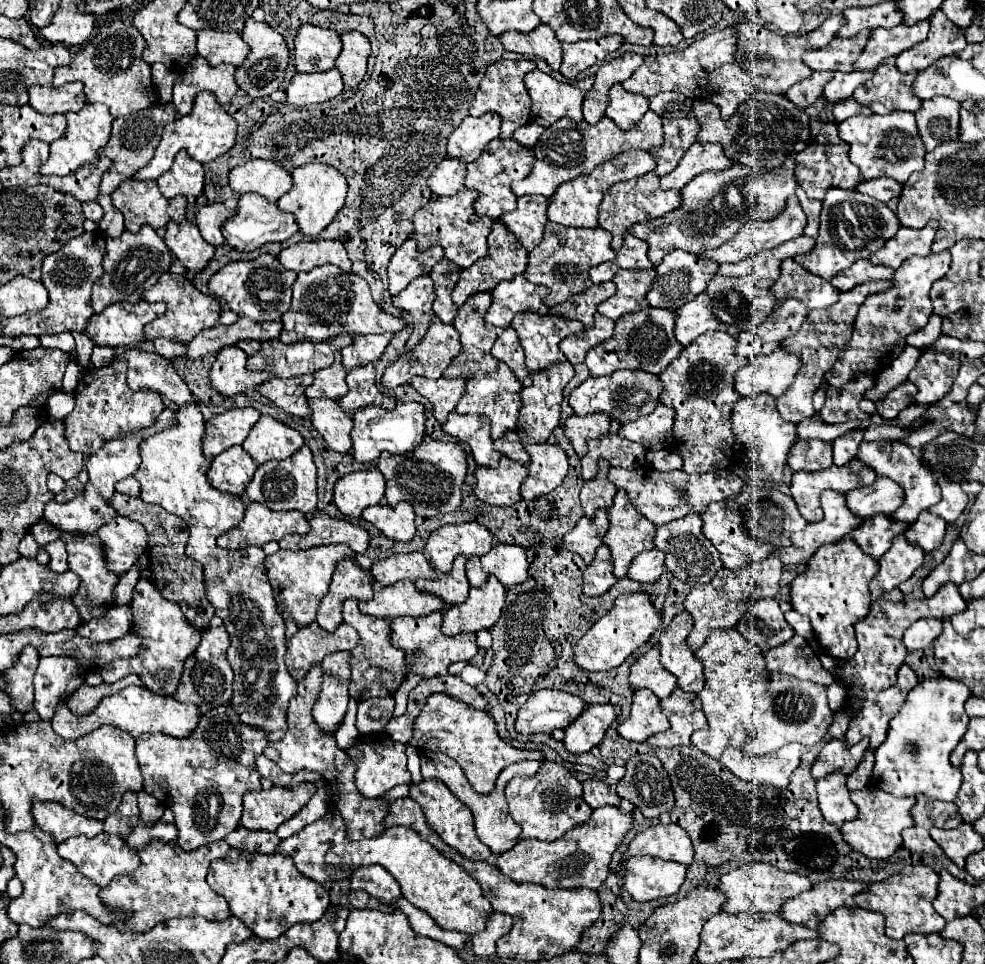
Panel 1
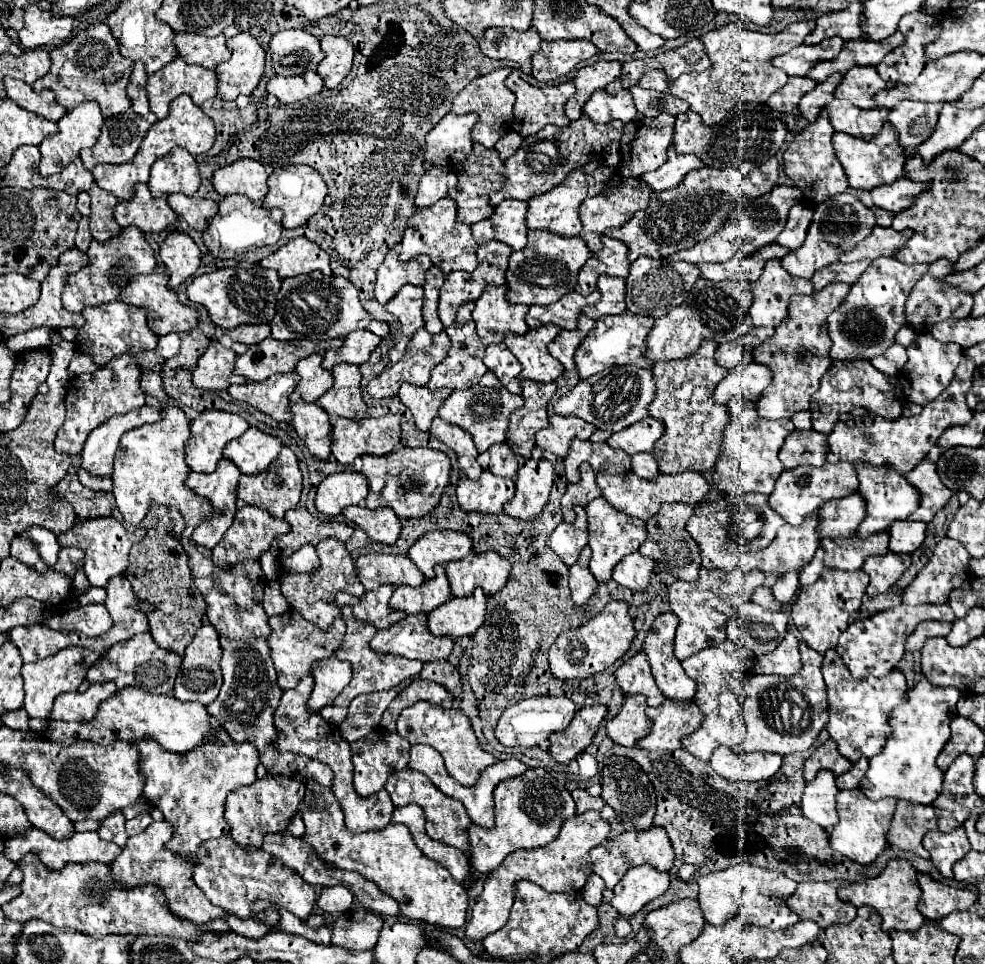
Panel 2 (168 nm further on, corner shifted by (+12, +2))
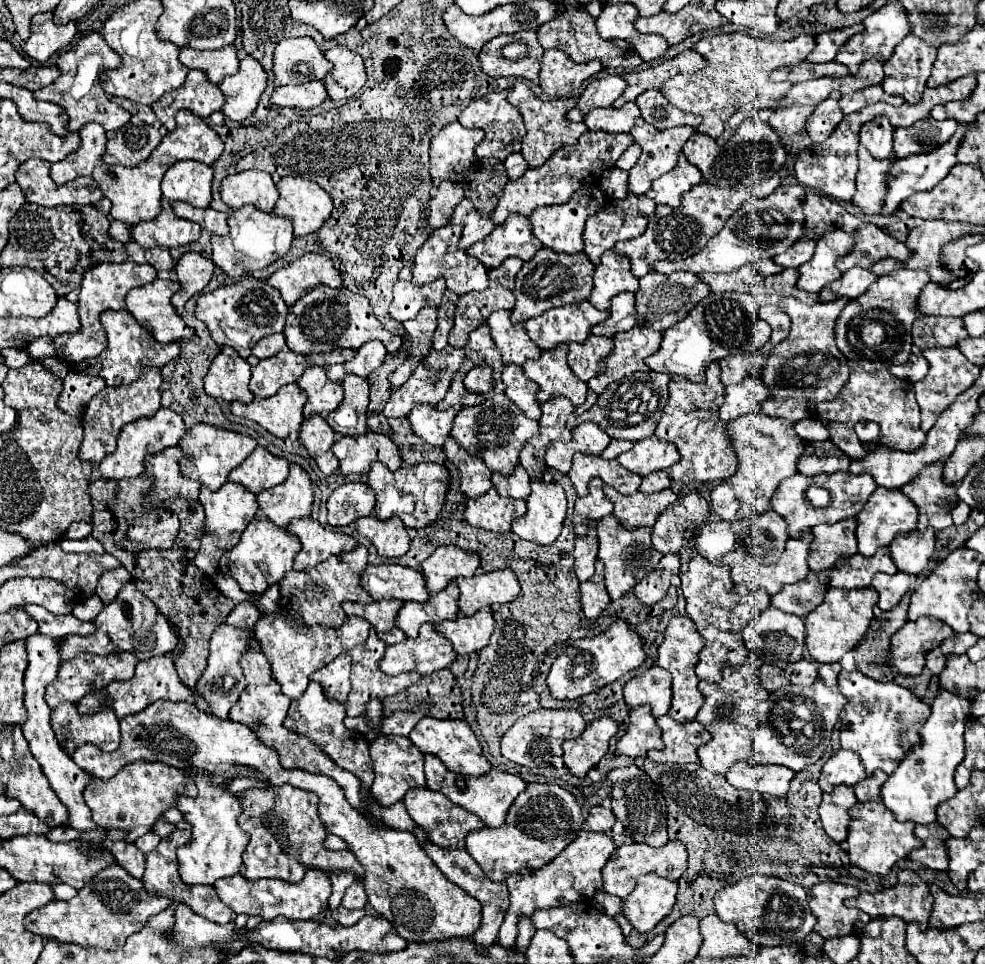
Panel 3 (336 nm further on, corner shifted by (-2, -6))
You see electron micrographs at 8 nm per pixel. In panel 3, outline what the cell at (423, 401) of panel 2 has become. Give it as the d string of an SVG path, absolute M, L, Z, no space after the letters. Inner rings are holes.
M417 405L411 415L411 427L413 431L427 443L441 447L443 441L449 437L449 431L453 427L453 419L457 415L457 411L462 406L455 405L447 411L439 411L435 405Z

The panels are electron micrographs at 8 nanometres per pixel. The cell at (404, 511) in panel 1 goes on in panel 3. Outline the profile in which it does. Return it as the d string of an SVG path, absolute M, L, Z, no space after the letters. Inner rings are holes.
M359 517L355 527L361 535L371 539L377 553L383 557L401 557L409 549L411 539L399 517L391 517L387 521L379 521L375 517Z

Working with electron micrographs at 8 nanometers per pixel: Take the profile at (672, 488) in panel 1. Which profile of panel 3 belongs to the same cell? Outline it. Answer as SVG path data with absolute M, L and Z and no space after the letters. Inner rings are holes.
M693 481L689 485L685 485L679 493L673 493L673 489L663 489L659 493L633 493L633 495L621 495L615 493L613 497L613 505L615 511L613 515L619 517L619 521L627 527L641 527L641 525L649 525L653 527L657 517L675 501L679 501L683 497L683 493L687 491L697 491L701 493L703 483L701 481Z

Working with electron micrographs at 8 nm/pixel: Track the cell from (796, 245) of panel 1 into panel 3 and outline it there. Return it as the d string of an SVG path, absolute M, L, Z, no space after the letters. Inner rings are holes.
M759 259L731 273L699 273L699 279L711 287L711 293L723 293L723 291L743 293L749 291L753 285L759 285L767 275L779 271L783 271L783 267L777 265L773 259Z

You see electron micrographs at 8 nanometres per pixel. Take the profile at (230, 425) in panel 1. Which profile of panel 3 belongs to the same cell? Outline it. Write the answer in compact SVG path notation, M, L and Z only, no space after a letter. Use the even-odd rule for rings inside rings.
M197 423L195 427L187 429L187 433L179 441L179 445L193 457L193 461L183 461L183 471L191 479L207 485L211 491L217 491L223 483L227 483L229 473L257 447L257 441L245 433L225 431L225 429L219 429L213 425Z

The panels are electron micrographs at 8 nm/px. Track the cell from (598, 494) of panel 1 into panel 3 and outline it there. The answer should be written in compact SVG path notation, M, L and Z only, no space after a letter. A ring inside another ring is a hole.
M593 479L589 483L589 495L587 497L579 497L575 501L575 511L573 511L573 529L577 535L585 535L587 533L587 523L591 519L599 521L605 515L613 513L613 505L611 501L605 497L603 493L603 481Z

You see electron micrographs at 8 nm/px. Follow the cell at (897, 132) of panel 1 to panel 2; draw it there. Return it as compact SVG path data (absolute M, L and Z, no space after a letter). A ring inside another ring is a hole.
M885 123L881 127L881 133L873 137L871 141L861 141L859 137L847 135L847 133L835 133L833 135L833 147L837 153L837 159L841 161L849 187L853 189L865 189L871 191L879 185L893 183L899 177L903 177L903 165L905 165L905 153L903 147L897 145L897 135L893 133L893 127Z

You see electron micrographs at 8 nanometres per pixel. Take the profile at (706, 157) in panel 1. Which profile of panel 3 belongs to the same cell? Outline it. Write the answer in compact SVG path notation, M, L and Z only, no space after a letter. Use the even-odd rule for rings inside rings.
M681 153L673 171L655 179L649 193L645 193L645 195L649 195L649 199L653 199L655 203L665 203L675 209L681 203L681 195L699 183L703 183L703 175Z

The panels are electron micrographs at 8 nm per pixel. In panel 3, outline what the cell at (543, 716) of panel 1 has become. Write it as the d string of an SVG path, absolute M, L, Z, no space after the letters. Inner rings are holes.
M537 709L535 713L523 715L501 739L501 753L513 763L525 767L547 767L553 755L561 755L561 743L567 739L577 739L587 727L587 721L579 711L569 709Z

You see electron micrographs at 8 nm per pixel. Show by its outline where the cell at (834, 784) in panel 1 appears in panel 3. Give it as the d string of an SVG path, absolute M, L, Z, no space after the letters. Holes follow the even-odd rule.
M837 785L831 793L823 793L823 801L819 805L819 817L823 823L825 833L841 843L847 839L847 823L849 815L847 809L857 803L853 787L847 785Z

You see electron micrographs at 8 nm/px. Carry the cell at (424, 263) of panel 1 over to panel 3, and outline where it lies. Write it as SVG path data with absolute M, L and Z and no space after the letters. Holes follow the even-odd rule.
M405 265L399 271L399 279L393 285L391 317L397 321L407 321L419 313L423 307L437 307L445 291L445 281L439 277L427 285L415 285L411 281L411 267Z

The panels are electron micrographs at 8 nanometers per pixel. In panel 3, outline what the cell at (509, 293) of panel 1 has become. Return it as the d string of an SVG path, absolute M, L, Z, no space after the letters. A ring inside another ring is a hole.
M495 311L487 319L491 327L491 337L501 351L503 363L523 365L527 359L539 359L541 349L529 339L523 323L511 323L509 311Z

